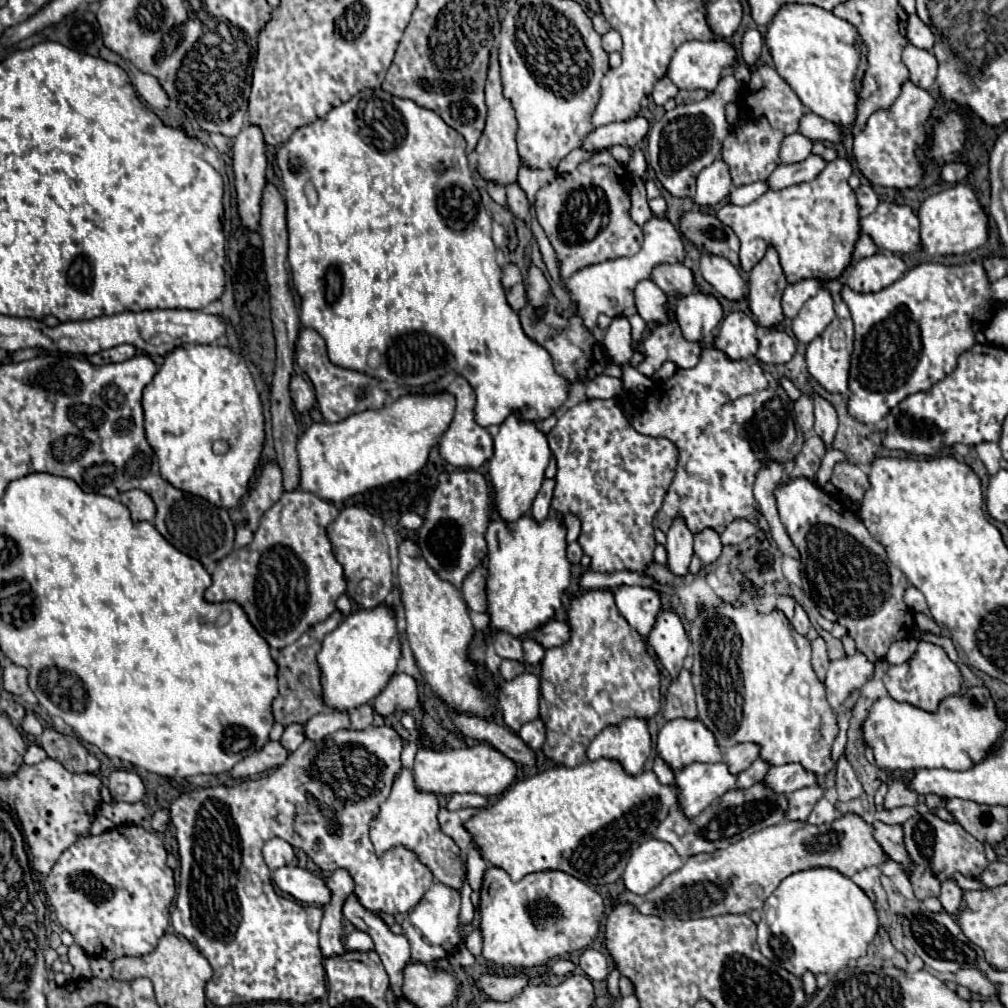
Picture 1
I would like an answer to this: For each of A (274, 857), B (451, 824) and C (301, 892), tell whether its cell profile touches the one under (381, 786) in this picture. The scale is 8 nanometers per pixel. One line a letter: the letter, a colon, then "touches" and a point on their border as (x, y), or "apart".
A: touches (263, 846)
B: apart
C: touches (304, 903)

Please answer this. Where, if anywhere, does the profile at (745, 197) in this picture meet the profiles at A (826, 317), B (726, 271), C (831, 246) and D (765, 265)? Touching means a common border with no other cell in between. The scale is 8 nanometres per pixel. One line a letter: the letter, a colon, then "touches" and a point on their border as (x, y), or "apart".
A: apart
B: apart
C: touches (748, 203)
D: apart

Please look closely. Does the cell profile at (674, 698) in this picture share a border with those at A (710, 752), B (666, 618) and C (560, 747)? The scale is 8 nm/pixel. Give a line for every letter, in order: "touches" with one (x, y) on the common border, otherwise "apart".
A: touches (681, 717)
B: touches (677, 676)
C: touches (661, 706)

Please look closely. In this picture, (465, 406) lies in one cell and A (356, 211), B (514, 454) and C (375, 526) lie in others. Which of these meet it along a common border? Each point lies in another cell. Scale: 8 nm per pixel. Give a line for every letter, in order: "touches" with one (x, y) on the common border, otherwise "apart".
A: touches (474, 397)
B: touches (493, 450)
C: apart

